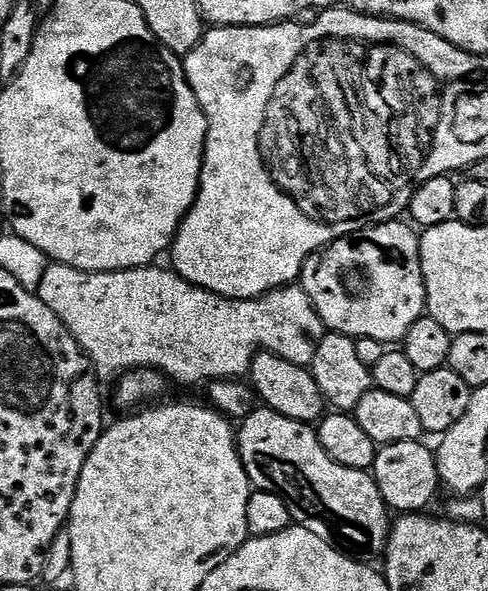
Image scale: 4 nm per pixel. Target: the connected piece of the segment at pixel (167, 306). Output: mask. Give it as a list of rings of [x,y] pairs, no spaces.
[[[49,264],[36,295],[59,316],[59,320],[75,336],[83,352],[93,361],[93,369],[102,379],[116,379],[131,370],[160,370],[166,379],[177,382],[241,380],[249,373],[249,365],[259,351],[270,350],[291,364],[312,367],[315,352],[325,339],[327,327],[300,285],[280,286],[270,294],[251,300],[235,300],[212,294],[180,278],[172,269],[160,270],[150,264],[134,270],[112,270],[92,274],[70,266]]]

